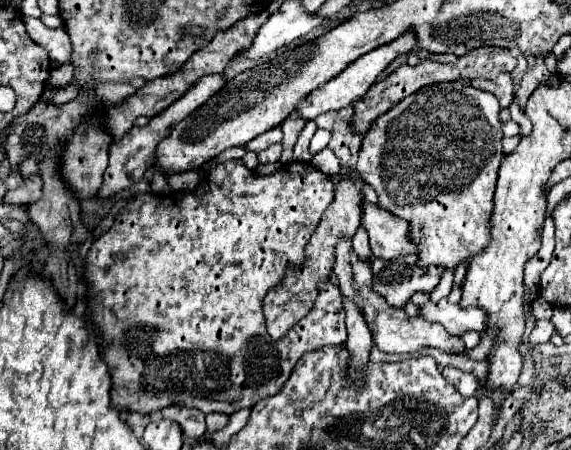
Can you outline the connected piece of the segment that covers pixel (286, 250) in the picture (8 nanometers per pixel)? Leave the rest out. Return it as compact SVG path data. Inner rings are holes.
M230 160L226 164L218 164L214 170L210 170L206 174L206 178L200 182L200 186L192 192L170 192L170 194L154 194L154 192L146 192L146 194L136 194L136 198L116 214L114 226L102 234L98 240L94 240L86 260L84 260L84 278L88 282L88 292L90 292L90 304L88 304L88 314L92 324L98 322L100 326L100 358L108 364L110 368L110 376L112 376L112 390L110 390L110 400L112 400L112 408L118 412L142 412L142 414L152 414L156 410L164 410L166 406L188 406L188 408L196 408L204 414L212 414L212 412L220 412L220 414L234 414L242 408L252 408L256 402L278 394L278 390L282 390L282 386L286 384L286 380L290 378L294 364L302 358L304 352L322 348L322 346L338 346L344 344L346 340L346 326L344 326L344 310L342 310L342 294L338 290L336 284L332 282L324 282L320 286L320 298L316 300L316 304L312 306L312 310L308 312L306 318L302 318L294 330L290 330L282 340L274 342L270 338L270 334L266 332L264 326L264 316L262 316L262 304L264 304L264 296L276 288L284 276L286 270L298 270L302 268L302 262L308 262L306 258L306 246L314 234L314 230L318 228L318 222L324 214L324 210L334 202L334 184L330 180L330 176L326 176L324 172L316 170L310 162L290 162L286 166L282 166L280 170L276 170L270 176L260 176L252 170L248 170L242 160ZM208 350L226 358L228 362L228 370L230 374L208 374Z

